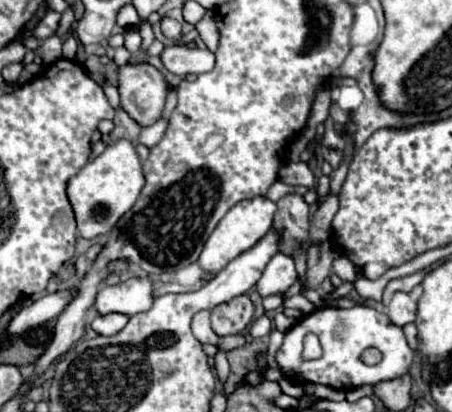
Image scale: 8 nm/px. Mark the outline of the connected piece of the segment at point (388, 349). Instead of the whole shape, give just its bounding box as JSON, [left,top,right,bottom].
[276,304,414,390]

